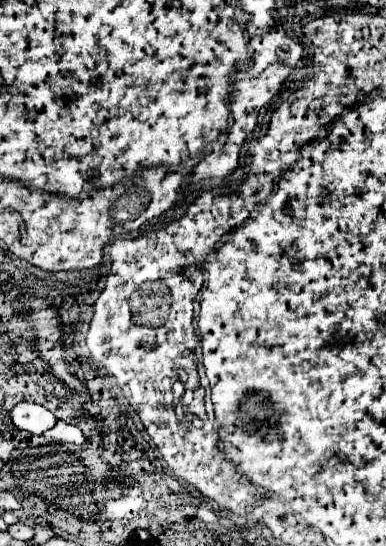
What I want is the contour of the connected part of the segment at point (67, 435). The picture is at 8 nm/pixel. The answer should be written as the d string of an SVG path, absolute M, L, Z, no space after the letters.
M58 421L56 427L52 427L48 433L44 433L44 437L50 443L74 443L74 445L84 445L86 437L82 435L82 431L74 425L68 425L64 421Z

